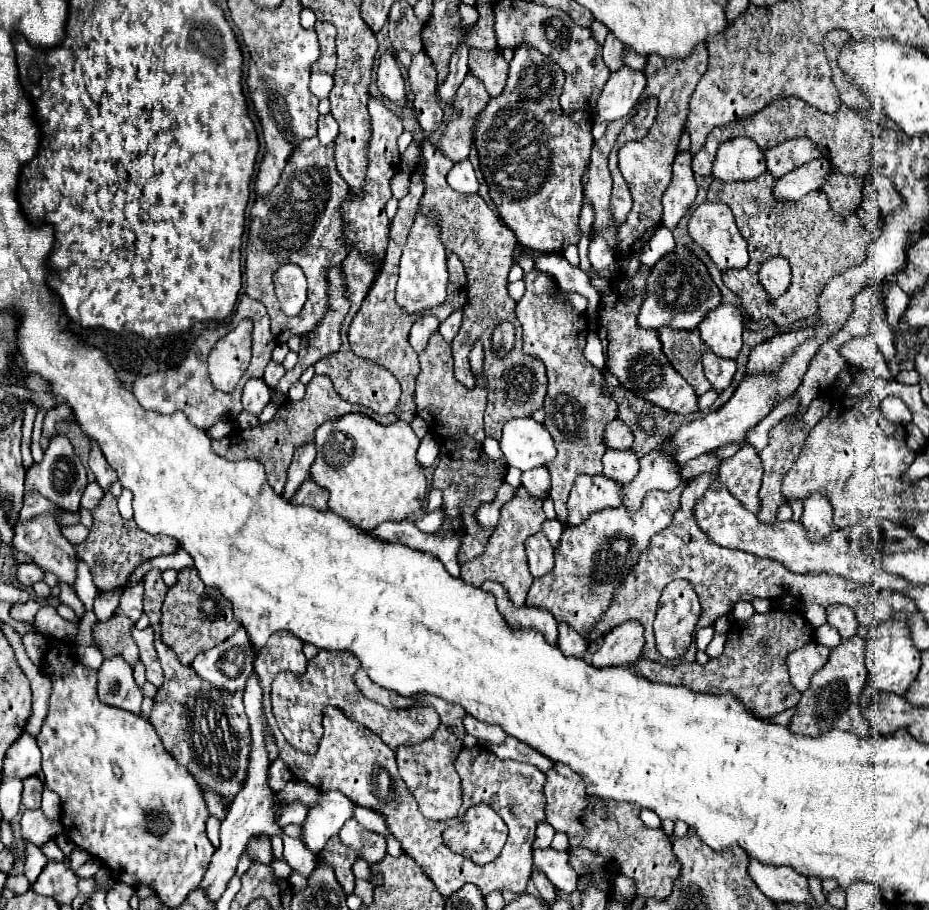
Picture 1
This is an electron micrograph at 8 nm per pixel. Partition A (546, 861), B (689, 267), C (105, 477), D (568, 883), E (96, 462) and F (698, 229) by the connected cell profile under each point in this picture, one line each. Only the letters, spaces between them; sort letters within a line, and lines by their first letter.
A D
B
C E
F

